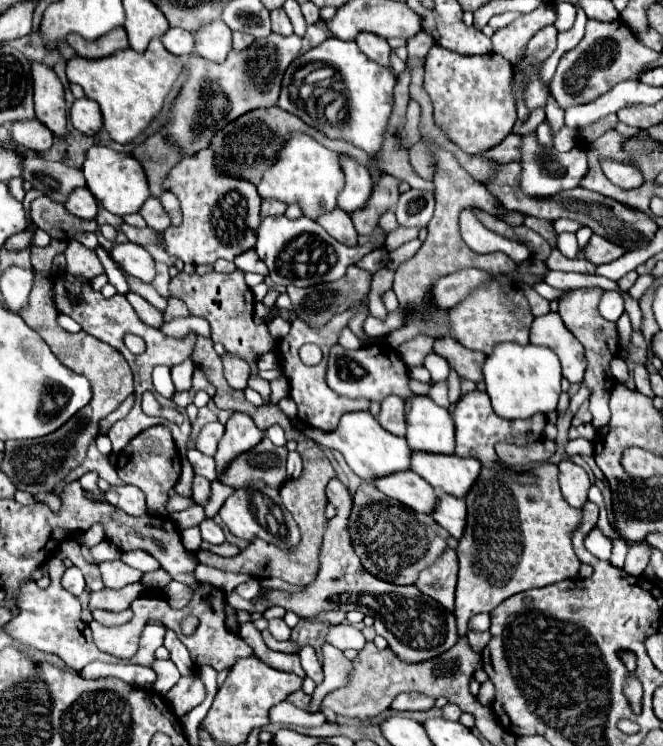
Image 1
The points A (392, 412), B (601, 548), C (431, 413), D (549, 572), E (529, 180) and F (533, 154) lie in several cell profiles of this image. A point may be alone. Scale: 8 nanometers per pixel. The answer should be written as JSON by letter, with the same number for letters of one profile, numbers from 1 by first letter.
{"A":1,"B":2,"C":3,"D":4,"E":5,"F":5}

